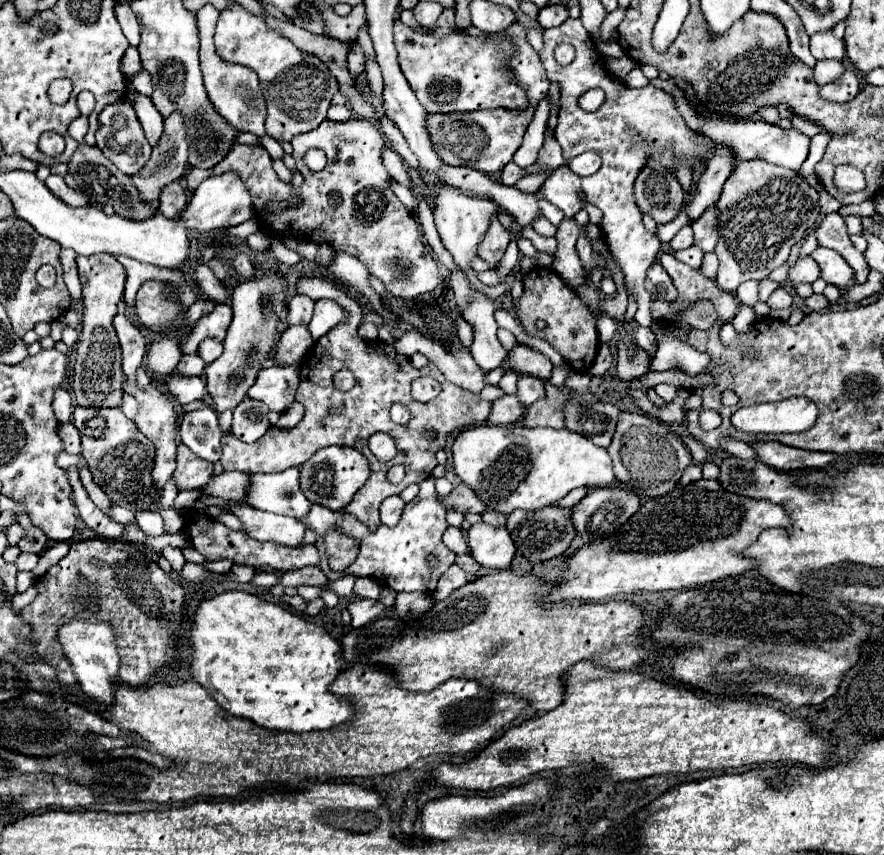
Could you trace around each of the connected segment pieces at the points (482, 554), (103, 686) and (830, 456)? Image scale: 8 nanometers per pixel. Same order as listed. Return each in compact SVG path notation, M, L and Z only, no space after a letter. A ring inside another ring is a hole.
M484 522L468 528L468 546L474 560L486 568L504 570L514 558L514 542L504 526L490 526Z
M70 618L58 630L58 642L62 644L64 654L70 658L74 674L82 686L82 690L102 704L112 704L114 692L118 686L118 670L120 656L116 644L114 626L108 622L92 622L86 618Z
M780 442L752 444L760 460L780 472L804 470L804 468L826 468L836 460L834 452L804 452L800 448L784 446Z

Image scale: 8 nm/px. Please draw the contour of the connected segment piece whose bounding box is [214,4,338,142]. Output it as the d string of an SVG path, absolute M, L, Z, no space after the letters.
M232 4L220 12L214 44L220 58L248 66L258 74L268 106L266 134L274 140L290 142L296 134L314 130L326 118L332 94L338 90L336 78L332 78L326 64L300 52L290 40L270 30L262 18L250 14L240 4Z

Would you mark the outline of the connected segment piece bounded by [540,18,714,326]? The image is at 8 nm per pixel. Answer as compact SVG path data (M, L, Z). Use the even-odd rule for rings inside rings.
M568 18L558 28L546 30L544 50L542 50L542 62L546 68L546 74L552 82L560 84L560 114L558 123L554 129L556 142L562 146L564 160L572 160L574 156L594 150L602 158L602 166L596 174L588 178L576 176L568 164L560 166L540 188L540 194L560 210L568 218L572 218L580 208L580 192L586 194L586 200L594 206L598 206L604 214L602 218L602 232L608 244L610 254L614 256L614 262L620 266L624 274L624 288L634 298L638 310L636 310L636 324L640 326L652 326L652 296L644 288L646 270L650 264L654 264L656 254L660 250L660 240L648 232L642 224L642 214L636 208L634 202L634 180L636 174L646 166L646 158L658 158L668 170L674 172L674 158L682 158L688 166L692 166L696 160L704 156L706 150L714 148L714 142L694 130L690 130L684 124L684 118L674 108L674 98L666 94L664 90L658 90L654 86L644 88L628 88L624 82L614 80L610 72L606 70L606 64L602 64L602 56L594 50L594 42L588 36L586 28L578 18ZM558 44L570 44L576 50L576 58L568 66L560 66L554 60L554 48ZM588 88L602 88L606 92L606 100L596 112L584 112L578 108L578 98Z

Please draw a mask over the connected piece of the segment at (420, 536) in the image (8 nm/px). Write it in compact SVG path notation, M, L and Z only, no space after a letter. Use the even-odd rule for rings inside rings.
M428 476L428 480L420 482L418 496L404 506L402 518L396 524L396 528L378 526L376 532L364 534L362 524L356 518L352 518L348 514L332 512L330 508L316 506L316 504L312 504L308 516L304 516L302 522L304 522L306 528L310 528L310 530L314 530L318 534L316 548L320 550L320 556L322 556L320 568L328 576L328 580L336 580L336 578L340 578L344 574L356 574L356 576L376 578L384 586L388 586L388 588L392 588L396 592L428 592L430 594L430 592L436 590L438 578L454 564L454 558L456 558L456 554L450 552L442 544L442 534L448 528L446 510L448 508L444 508L442 500L438 498L438 494L434 490L434 478ZM330 530L338 530L338 532L344 532L346 536L352 536L360 546L360 552L358 552L356 560L346 568L346 572L332 572L328 568L328 556L326 556L326 548L324 548L324 538L326 538L326 534ZM428 554L436 554L440 558L440 566L436 570L428 568L428 564L426 564Z

